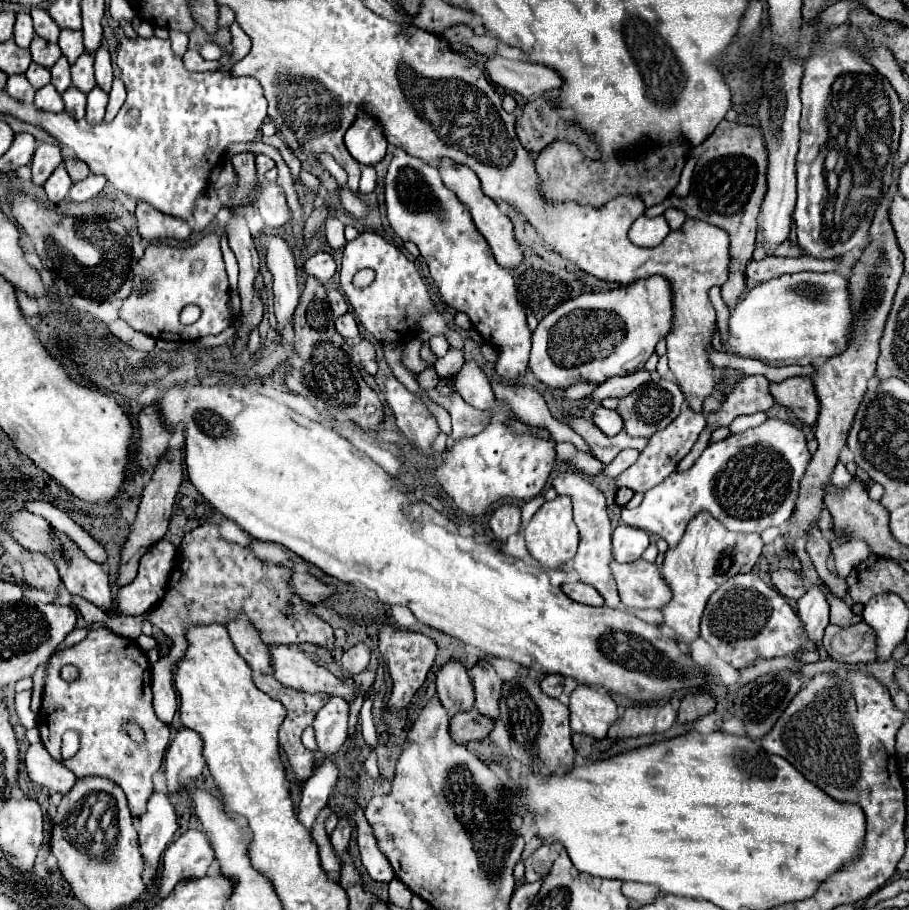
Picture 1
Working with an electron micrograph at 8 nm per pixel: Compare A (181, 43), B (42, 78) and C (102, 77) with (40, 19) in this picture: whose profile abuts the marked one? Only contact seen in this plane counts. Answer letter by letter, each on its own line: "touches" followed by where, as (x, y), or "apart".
A: apart
B: apart
C: apart

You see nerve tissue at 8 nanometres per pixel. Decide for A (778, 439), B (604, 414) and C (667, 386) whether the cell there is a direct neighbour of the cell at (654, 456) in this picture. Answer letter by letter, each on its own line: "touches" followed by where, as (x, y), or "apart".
A: touches (661, 481)
B: apart
C: touches (669, 423)

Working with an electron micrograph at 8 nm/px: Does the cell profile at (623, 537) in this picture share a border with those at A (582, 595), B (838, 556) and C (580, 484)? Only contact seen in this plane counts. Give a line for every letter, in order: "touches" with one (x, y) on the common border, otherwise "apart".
A: apart
B: apart
C: touches (611, 544)

